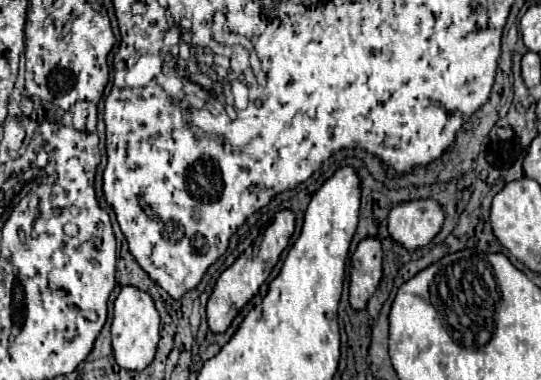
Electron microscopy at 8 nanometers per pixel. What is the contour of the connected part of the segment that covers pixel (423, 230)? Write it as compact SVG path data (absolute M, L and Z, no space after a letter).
M418 199L394 207L388 215L390 237L406 251L426 247L442 229L442 209L432 199Z

